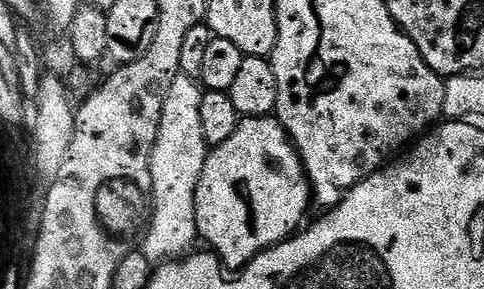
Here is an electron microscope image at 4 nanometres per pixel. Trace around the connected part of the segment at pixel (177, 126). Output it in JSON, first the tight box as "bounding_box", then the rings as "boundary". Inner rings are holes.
{"bounding_box":[139,75,207,262],"boundary":[[[180,75],[175,78],[175,82],[171,82],[171,90],[167,90],[167,98],[163,102],[163,118],[159,122],[159,134],[155,138],[155,146],[151,154],[151,186],[153,187],[151,215],[139,244],[140,252],[151,262],[176,260],[186,255],[194,247],[192,244],[198,243],[199,240],[195,222],[195,190],[199,186],[199,178],[203,174],[207,155],[207,145],[203,138],[203,122],[199,119],[202,91],[202,85],[194,77]]]}

